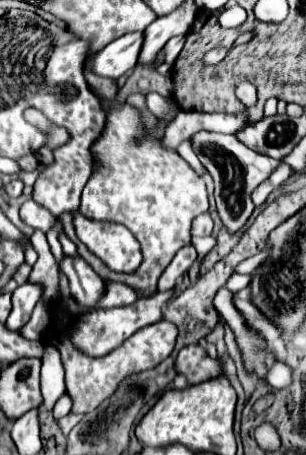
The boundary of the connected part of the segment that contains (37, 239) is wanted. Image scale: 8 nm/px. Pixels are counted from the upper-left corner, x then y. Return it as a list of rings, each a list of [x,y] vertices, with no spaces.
[[[35,231],[31,235],[31,243],[33,243],[35,251],[39,253],[39,259],[33,265],[33,271],[31,271],[27,281],[43,287],[41,299],[45,303],[45,309],[47,309],[49,317],[51,317],[49,331],[47,331],[49,335],[43,337],[43,343],[53,345],[61,353],[61,361],[63,361],[63,369],[65,369],[65,391],[73,401],[71,413],[85,415],[85,413],[91,413],[93,409],[97,409],[97,405],[101,405],[101,401],[105,401],[105,397],[111,397],[111,393],[117,391],[117,385],[121,385],[121,381],[125,377],[129,377],[133,373],[153,369],[163,359],[167,359],[171,355],[175,339],[177,339],[177,327],[173,323],[169,323],[169,321],[159,321],[159,323],[153,323],[153,327],[139,329],[137,333],[131,335],[131,339],[127,339],[123,345],[119,345],[117,349],[113,349],[105,357],[89,357],[89,355],[81,353],[71,343],[71,333],[73,333],[77,317],[73,317],[73,315],[69,315],[69,313],[65,313],[61,309],[59,295],[57,295],[57,291],[59,291],[59,267],[57,267],[57,261],[53,257],[51,249],[49,249],[45,233]]]

